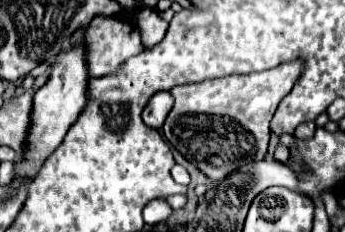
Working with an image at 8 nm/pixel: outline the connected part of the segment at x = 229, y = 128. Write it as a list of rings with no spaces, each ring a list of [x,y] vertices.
[[[294,59],[262,73],[228,75],[222,79],[206,79],[174,87],[170,89],[174,107],[162,126],[163,135],[208,179],[222,181],[230,171],[234,171],[234,163],[238,159],[264,159],[272,115],[278,103],[300,79],[302,71],[304,61]]]

